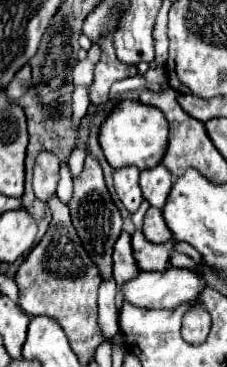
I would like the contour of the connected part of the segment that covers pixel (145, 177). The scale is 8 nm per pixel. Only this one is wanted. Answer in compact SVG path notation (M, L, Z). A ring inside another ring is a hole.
M163 164L149 170L141 170L139 186L141 186L143 198L155 208L163 208L163 202L171 190L171 184L173 184L173 176Z

